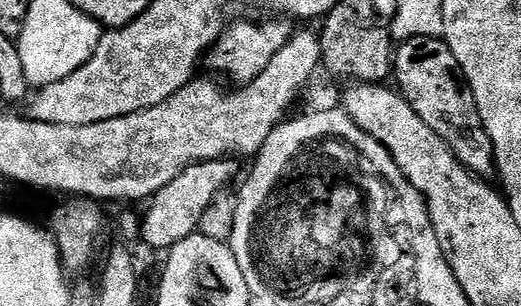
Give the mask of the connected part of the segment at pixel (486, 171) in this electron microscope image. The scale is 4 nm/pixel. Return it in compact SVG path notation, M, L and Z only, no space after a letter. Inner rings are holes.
M414 38L398 43L393 54L393 82L413 112L417 112L417 116L421 116L421 120L445 140L453 156L457 156L470 174L484 180L496 177L493 140L489 140L481 112L477 112L477 100L473 100L473 92L467 87L457 56L453 56L447 42L442 38Z

